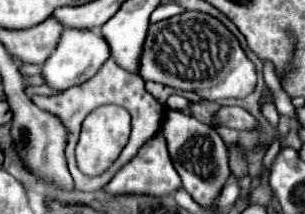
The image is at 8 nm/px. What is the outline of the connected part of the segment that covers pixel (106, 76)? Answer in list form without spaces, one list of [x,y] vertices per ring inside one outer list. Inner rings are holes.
[[[109,59],[109,61],[105,63],[105,67],[101,67],[101,71],[99,71],[93,79],[89,79],[89,81],[85,81],[85,83],[81,83],[81,85],[75,85],[75,87],[71,87],[71,89],[67,89],[67,91],[63,91],[63,93],[59,93],[59,95],[55,95],[55,97],[33,95],[31,101],[33,101],[39,109],[43,109],[43,111],[47,111],[47,113],[51,113],[51,115],[55,115],[55,117],[59,117],[61,123],[65,125],[65,129],[71,133],[71,155],[65,155],[65,159],[67,159],[67,165],[69,165],[69,173],[73,175],[75,187],[81,189],[81,191],[93,191],[93,189],[105,187],[105,185],[113,179],[113,175],[141,149],[141,145],[143,145],[153,133],[159,131],[163,113],[165,113],[163,107],[155,101],[155,97],[145,89],[145,83],[141,81],[141,77],[135,75],[135,73],[131,73],[131,71],[127,71],[127,69],[123,69],[123,67],[119,67],[113,59]],[[107,103],[113,103],[113,105],[119,105],[119,107],[127,109],[129,115],[131,115],[131,127],[133,127],[133,129],[131,129],[129,143],[125,145],[125,149],[123,149],[123,153],[119,155],[117,163],[113,163],[113,165],[107,169],[107,173],[97,175],[97,177],[89,177],[89,175],[83,175],[83,173],[79,171],[77,161],[75,161],[77,135],[79,135],[79,131],[81,131],[83,119],[85,119],[93,109],[97,109],[97,107],[101,107],[101,105],[107,105]]]

